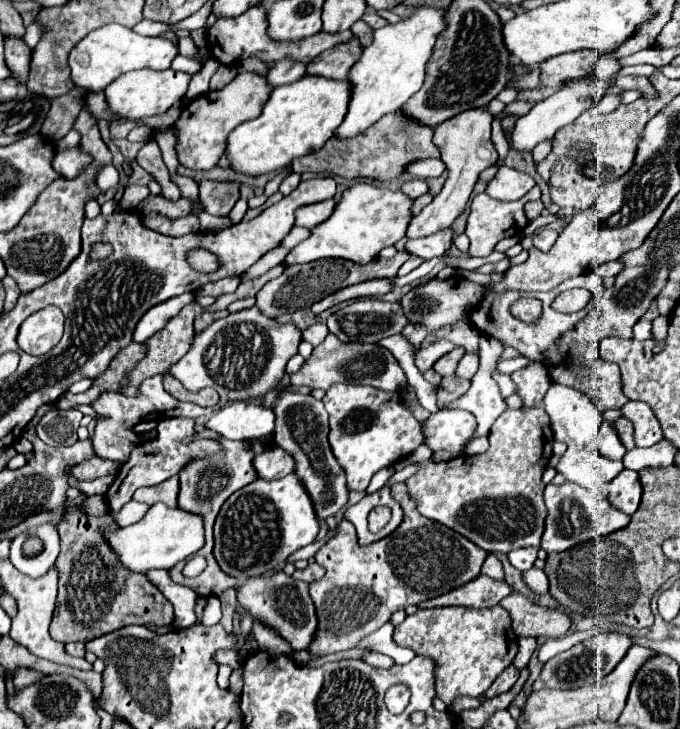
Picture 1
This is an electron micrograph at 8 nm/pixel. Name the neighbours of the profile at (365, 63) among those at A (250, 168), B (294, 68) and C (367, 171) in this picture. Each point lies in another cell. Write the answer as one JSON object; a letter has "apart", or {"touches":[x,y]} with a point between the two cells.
{"A":{"touches":[347,107]},"B":"apart","C":{"touches":[365,129]}}

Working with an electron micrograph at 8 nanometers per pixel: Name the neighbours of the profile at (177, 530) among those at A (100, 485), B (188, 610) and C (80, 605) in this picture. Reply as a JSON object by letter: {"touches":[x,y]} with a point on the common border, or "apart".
{"A":"apart","B":{"touches":[156,569]},"C":{"touches":[114,553]}}

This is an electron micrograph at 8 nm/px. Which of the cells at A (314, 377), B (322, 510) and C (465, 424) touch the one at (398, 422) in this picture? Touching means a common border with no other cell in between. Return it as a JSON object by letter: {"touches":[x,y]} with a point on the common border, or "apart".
{"A":{"touches":[362,384]},"B":{"touches":[328,433]},"C":{"touches":[420,428]}}

